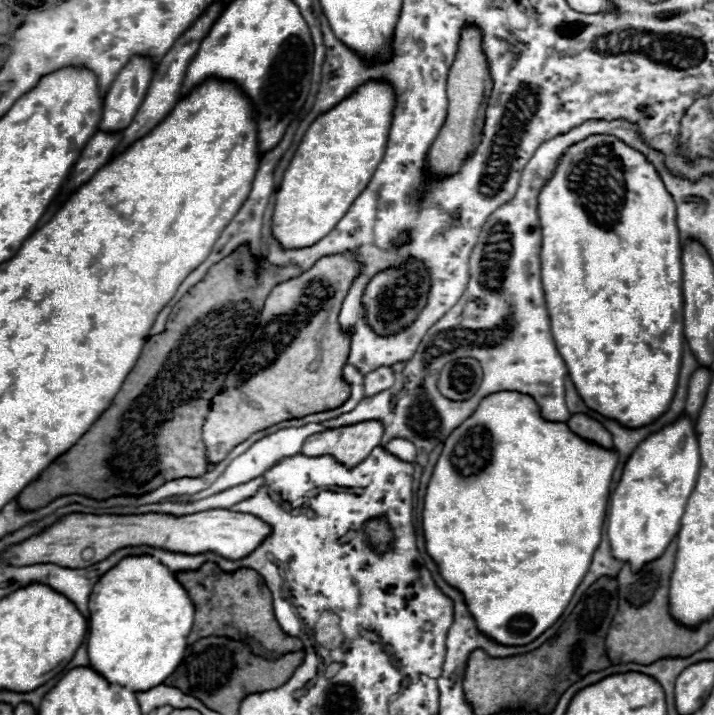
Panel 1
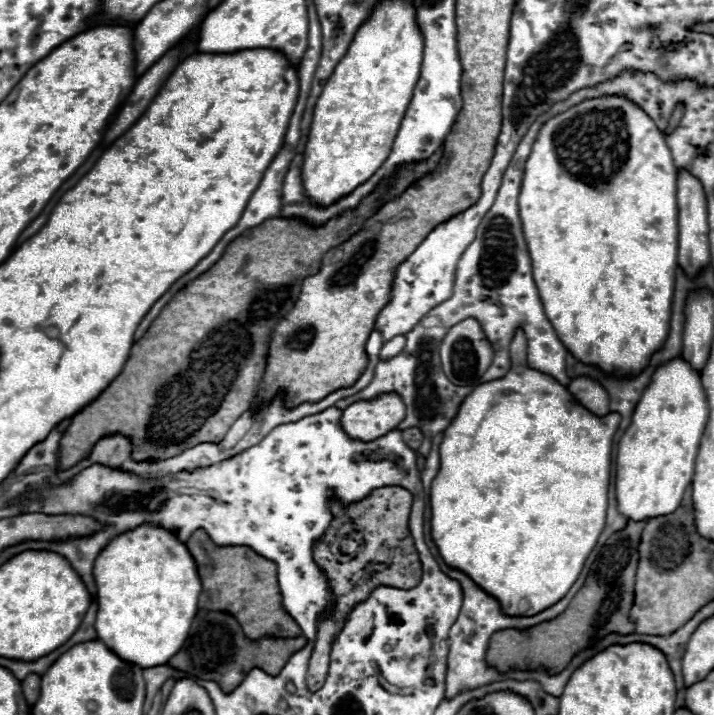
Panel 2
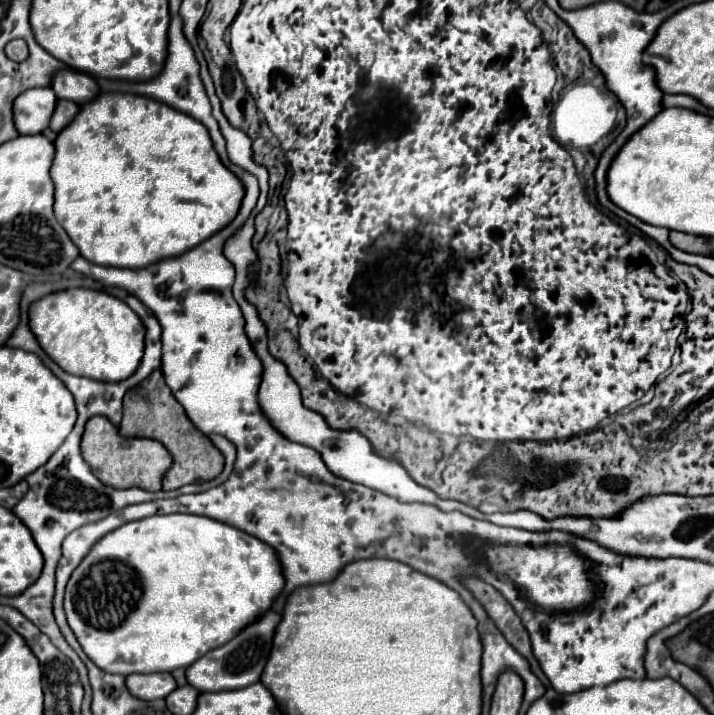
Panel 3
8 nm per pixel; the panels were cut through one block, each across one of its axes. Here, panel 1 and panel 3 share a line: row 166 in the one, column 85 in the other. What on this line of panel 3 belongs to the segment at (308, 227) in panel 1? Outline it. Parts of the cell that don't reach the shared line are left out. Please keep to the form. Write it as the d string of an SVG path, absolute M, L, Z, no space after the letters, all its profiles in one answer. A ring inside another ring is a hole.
M70 288L42 296L30 306L30 330L40 348L66 372L120 382L136 372L144 354L144 326L136 312L108 292Z

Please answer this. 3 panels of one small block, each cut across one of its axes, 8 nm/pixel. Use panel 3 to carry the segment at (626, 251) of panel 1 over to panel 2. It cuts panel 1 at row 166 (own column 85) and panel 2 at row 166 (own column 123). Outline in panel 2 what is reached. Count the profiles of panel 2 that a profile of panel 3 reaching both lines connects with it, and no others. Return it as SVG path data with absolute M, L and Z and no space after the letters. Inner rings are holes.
M620 96L586 100L548 120L524 166L518 204L544 312L574 358L618 378L638 376L670 332L678 268L676 174L662 132L644 110Z

